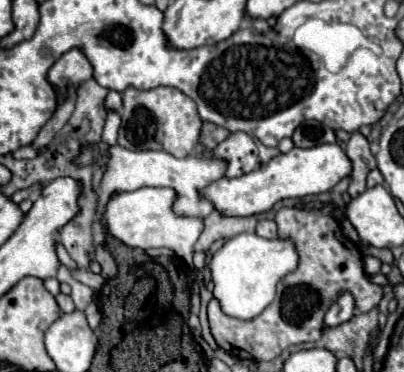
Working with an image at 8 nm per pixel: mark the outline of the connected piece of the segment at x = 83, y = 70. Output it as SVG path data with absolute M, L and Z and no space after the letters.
M70 49L66 51L50 69L48 81L56 85L64 95L66 95L66 85L72 83L78 87L80 83L88 81L92 77L92 65L88 63L84 51L80 49Z

